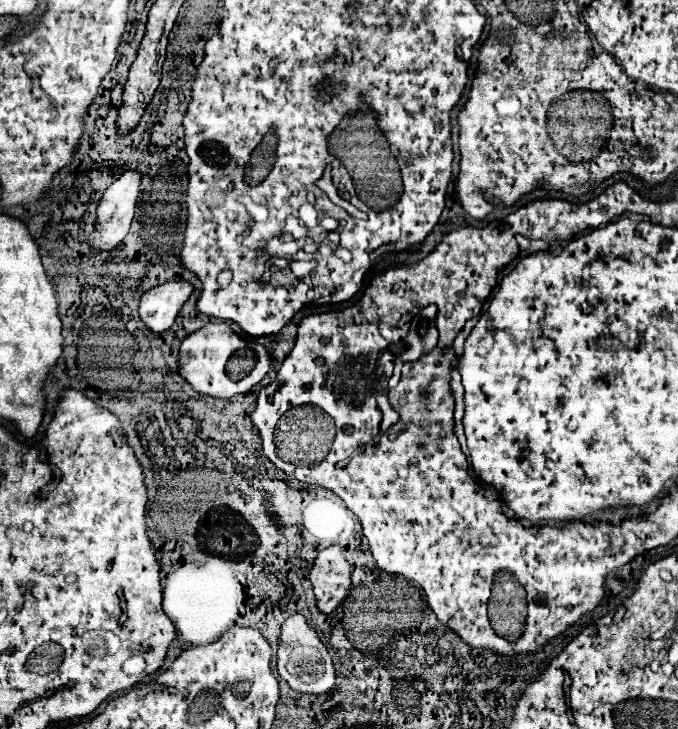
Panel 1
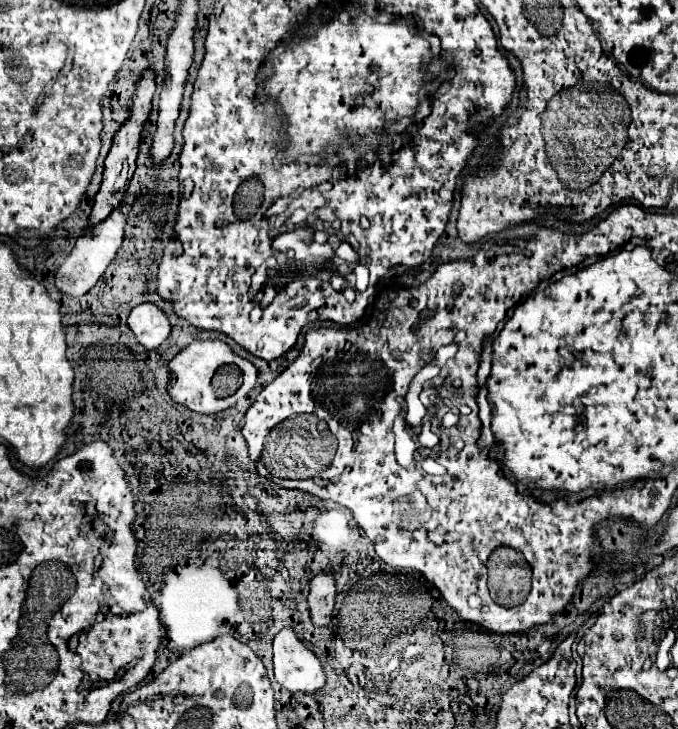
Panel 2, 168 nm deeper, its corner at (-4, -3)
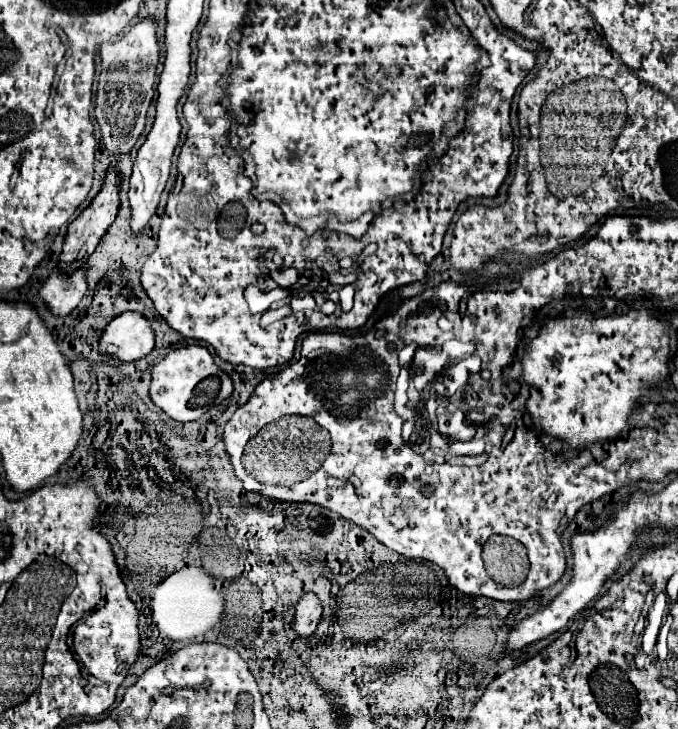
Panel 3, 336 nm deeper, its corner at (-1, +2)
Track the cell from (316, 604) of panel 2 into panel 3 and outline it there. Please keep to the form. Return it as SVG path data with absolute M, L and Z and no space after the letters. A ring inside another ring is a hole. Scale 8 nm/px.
M305 593L295 605L295 621L293 621L295 635L301 639L307 639L309 635L313 635L321 619L321 611L323 609L319 599L313 593Z

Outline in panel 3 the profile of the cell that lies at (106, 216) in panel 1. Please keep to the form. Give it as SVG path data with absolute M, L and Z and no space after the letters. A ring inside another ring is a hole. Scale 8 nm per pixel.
M77 269L77 273L73 275L53 271L39 289L39 297L43 299L45 307L57 317L69 315L85 297L85 293L87 293L85 269Z

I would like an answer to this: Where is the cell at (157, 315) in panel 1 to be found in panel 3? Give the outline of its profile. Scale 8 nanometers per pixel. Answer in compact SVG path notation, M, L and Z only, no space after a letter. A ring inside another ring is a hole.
M125 311L115 317L99 337L99 353L115 359L117 365L133 363L153 351L155 335L141 313Z

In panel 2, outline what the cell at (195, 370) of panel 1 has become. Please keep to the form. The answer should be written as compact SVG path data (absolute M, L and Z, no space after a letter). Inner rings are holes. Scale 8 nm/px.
M194 340L184 350L180 350L178 356L170 362L168 394L170 394L170 398L174 402L184 404L184 406L188 406L194 412L216 414L216 412L222 412L222 410L234 406L238 398L248 396L248 392L256 386L256 380L258 380L256 366L250 360L238 356L224 340ZM222 364L236 364L242 370L242 374L244 374L242 386L236 390L234 396L228 396L228 398L216 398L216 392L212 390L212 378L214 378L218 366L222 366Z

